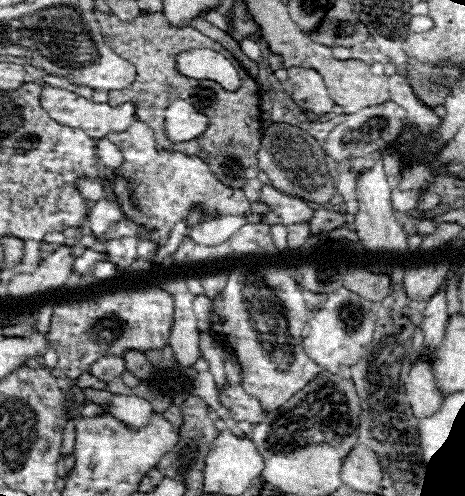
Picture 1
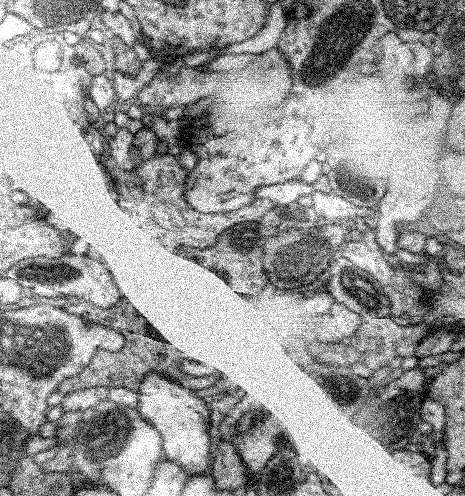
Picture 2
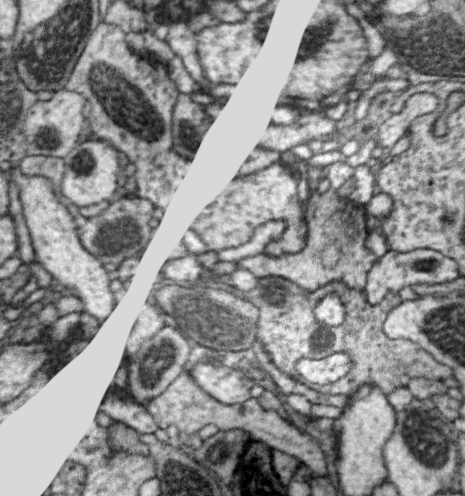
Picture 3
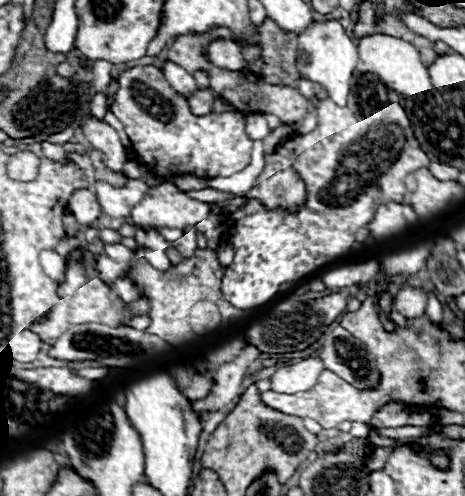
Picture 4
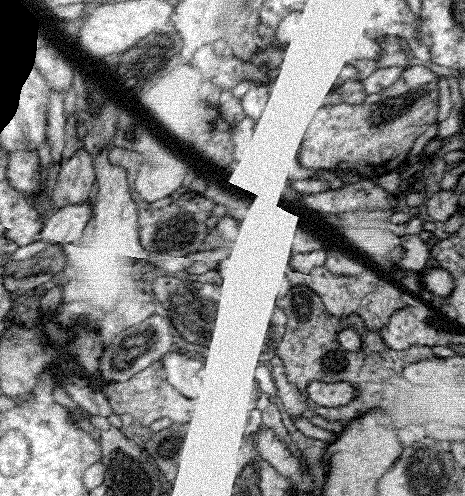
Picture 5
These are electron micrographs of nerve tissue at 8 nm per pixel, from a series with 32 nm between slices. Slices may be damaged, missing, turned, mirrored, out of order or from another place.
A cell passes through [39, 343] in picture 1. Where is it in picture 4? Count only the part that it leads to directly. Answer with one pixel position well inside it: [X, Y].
[61, 35]

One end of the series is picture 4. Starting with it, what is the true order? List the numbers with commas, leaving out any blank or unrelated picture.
4, 2, 5, 3, 1

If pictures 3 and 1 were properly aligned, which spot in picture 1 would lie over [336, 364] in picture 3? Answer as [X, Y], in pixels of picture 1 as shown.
[198, 65]

